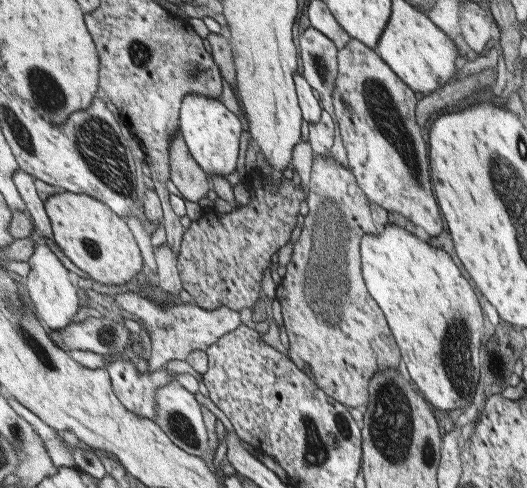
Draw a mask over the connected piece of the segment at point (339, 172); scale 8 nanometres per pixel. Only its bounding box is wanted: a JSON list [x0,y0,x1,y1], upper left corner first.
[275,155,403,409]

